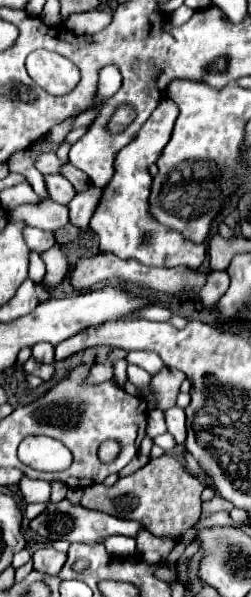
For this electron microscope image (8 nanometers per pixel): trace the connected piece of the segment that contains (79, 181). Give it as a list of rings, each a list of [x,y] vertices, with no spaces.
[[[65,166],[63,168],[63,172],[61,172],[65,178],[69,178],[69,182],[73,184],[73,188],[77,190],[77,192],[83,192],[83,190],[87,190],[90,186],[90,180],[81,172],[81,170],[77,170],[75,166]]]

